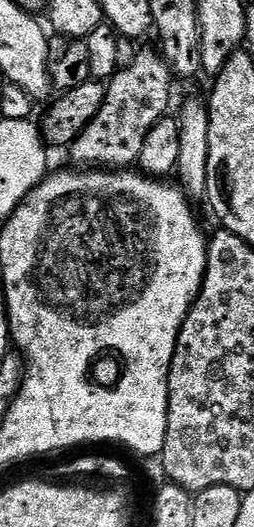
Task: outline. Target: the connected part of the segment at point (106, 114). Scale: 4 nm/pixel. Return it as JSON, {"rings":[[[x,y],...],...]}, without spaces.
{"rings":[[[139,51],[132,66],[121,69],[106,84],[106,97],[89,126],[69,145],[68,153],[82,166],[109,166],[126,170],[137,165],[145,139],[170,108],[172,73],[157,51]]]}

